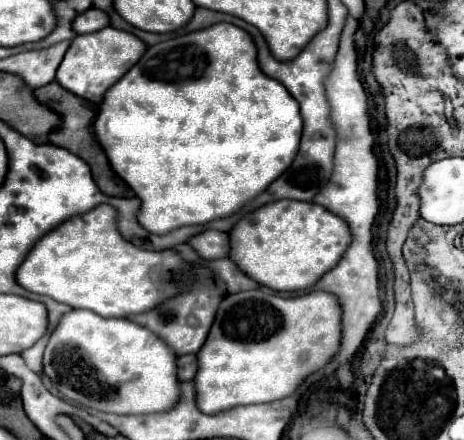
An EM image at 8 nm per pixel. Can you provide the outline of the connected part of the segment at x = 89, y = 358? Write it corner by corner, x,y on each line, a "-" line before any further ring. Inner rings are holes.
71,309
57,321
57,327
47,341
43,351
43,373
51,379
59,393
85,407
119,415
163,413
171,409
171,405
175,405
175,397
179,397
175,359
177,355
171,353
171,349
155,337
155,333
129,319
107,319
91,313
89,309

